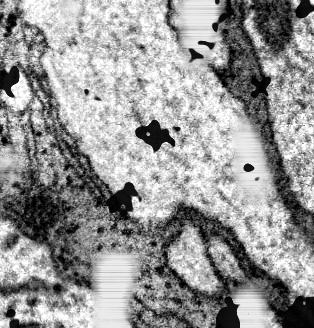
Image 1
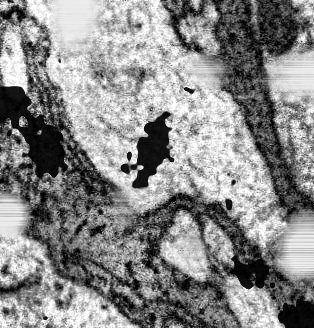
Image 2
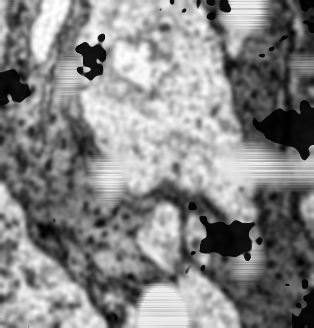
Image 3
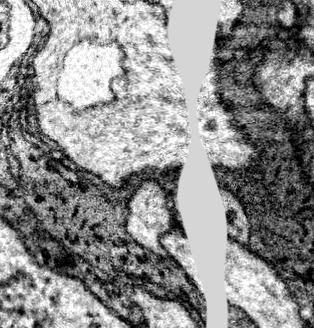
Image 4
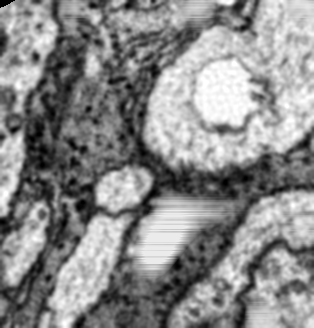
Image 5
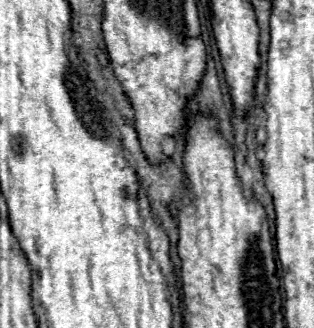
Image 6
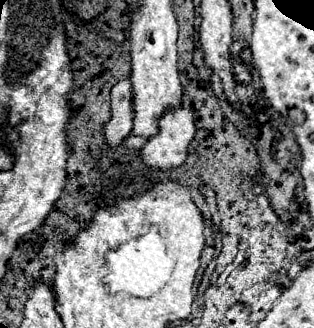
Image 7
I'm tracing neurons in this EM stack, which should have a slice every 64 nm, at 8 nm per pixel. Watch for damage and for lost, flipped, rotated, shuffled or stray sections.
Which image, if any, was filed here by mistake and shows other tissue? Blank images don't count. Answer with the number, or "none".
6

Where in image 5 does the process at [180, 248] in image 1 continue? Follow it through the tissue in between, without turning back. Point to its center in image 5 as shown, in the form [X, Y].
[126, 188]

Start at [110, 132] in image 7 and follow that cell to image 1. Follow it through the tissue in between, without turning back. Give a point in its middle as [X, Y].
[227, 262]

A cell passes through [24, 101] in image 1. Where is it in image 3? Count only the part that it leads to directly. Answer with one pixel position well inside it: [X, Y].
[56, 10]

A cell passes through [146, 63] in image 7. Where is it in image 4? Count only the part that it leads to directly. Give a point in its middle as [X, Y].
[245, 280]

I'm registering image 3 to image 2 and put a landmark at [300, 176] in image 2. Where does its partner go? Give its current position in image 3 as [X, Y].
[293, 210]

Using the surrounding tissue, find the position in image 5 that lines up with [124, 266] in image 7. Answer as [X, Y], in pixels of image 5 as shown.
[242, 100]

